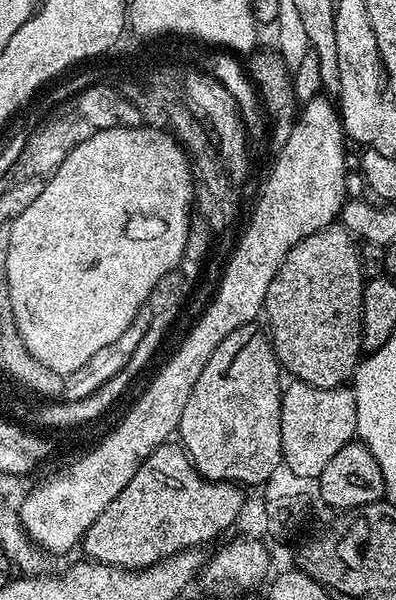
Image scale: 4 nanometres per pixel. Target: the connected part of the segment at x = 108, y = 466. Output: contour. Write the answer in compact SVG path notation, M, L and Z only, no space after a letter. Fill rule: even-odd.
M321 97L322 99L312 99L304 107L304 112L295 116L294 122L291 124L292 132L290 133L289 140L284 145L278 148L275 152L276 160L272 163L272 172L268 175L268 180L264 183L264 188L260 191L260 197L256 201L256 208L252 211L252 216L248 219L248 224L244 227L244 232L240 235L240 240L236 243L236 248L232 251L232 256L228 259L228 264L224 267L224 276L220 279L220 284L216 287L216 296L208 303L208 308L200 315L200 320L193 325L188 331L188 336L180 343L180 348L165 361L160 367L160 372L153 377L148 383L148 388L141 393L136 399L136 404L129 409L124 415L124 420L117 425L116 431L112 431L100 444L97 445L93 451L85 453L81 459L73 461L69 467L61 469L57 475L49 477L45 483L37 482L29 496L26 497L22 503L21 509L21 523L24 526L25 533L28 535L29 540L39 547L41 551L51 553L53 556L64 555L72 546L79 544L86 532L90 529L90 525L94 525L94 521L102 513L102 509L106 509L106 505L110 505L110 501L114 501L114 497L118 497L118 493L122 493L122 489L126 489L126 485L134 477L136 470L143 465L145 459L152 454L156 448L162 444L169 442L177 434L180 422L182 421L182 409L186 409L186 401L190 401L190 393L194 389L194 384L197 383L198 377L202 377L202 369L206 369L206 361L210 361L210 353L214 353L214 349L218 349L218 345L222 345L222 341L226 341L226 337L230 337L230 333L234 333L234 329L238 329L247 323L256 323L261 318L264 302L266 301L266 289L270 289L270 281L274 281L274 273L278 273L278 269L282 265L282 261L286 261L286 253L290 253L290 249L294 249L294 245L298 245L298 241L302 241L306 237L310 237L310 233L318 233L323 227L333 226L339 220L340 213L344 209L346 196L348 191L348 179L344 176L344 143L346 144L346 136L344 127L341 123L341 116L337 104L331 98Z

